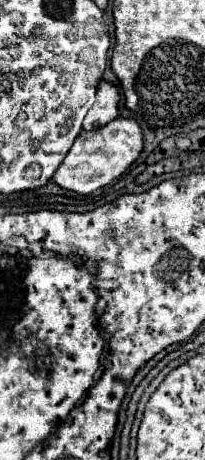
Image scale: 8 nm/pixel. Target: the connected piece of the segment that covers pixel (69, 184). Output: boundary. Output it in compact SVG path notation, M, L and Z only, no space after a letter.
M114 118L100 130L82 132L58 166L58 170L54 172L52 180L64 190L72 190L76 194L92 194L94 190L104 188L118 176L122 176L140 156L142 148L144 136L138 122L134 118Z

